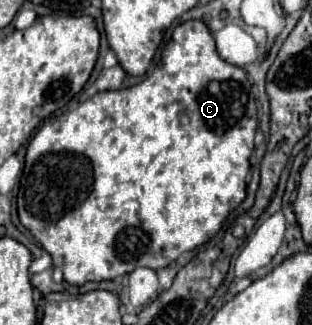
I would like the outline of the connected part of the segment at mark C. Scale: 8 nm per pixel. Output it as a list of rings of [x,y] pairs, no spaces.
[[[192,19],[180,23],[172,35],[172,41],[164,49],[168,49],[168,63],[162,61],[160,73],[156,71],[152,75],[154,83],[138,83],[128,89],[96,93],[88,101],[80,103],[76,109],[46,119],[28,145],[24,175],[18,191],[18,217],[20,223],[26,229],[30,229],[30,233],[36,237],[36,241],[42,243],[42,247],[52,255],[54,267],[62,269],[64,279],[70,285],[80,287],[86,281],[116,279],[120,275],[132,273],[136,267],[150,267],[150,269],[166,267],[172,261],[176,261],[182,253],[192,251],[198,245],[212,239],[220,231],[226,217],[246,197],[246,177],[250,171],[250,155],[254,151],[254,133],[258,127],[258,107],[256,107],[256,97],[252,95],[254,83],[248,81],[248,73],[242,67],[232,65],[220,57],[212,31],[204,21]]]

